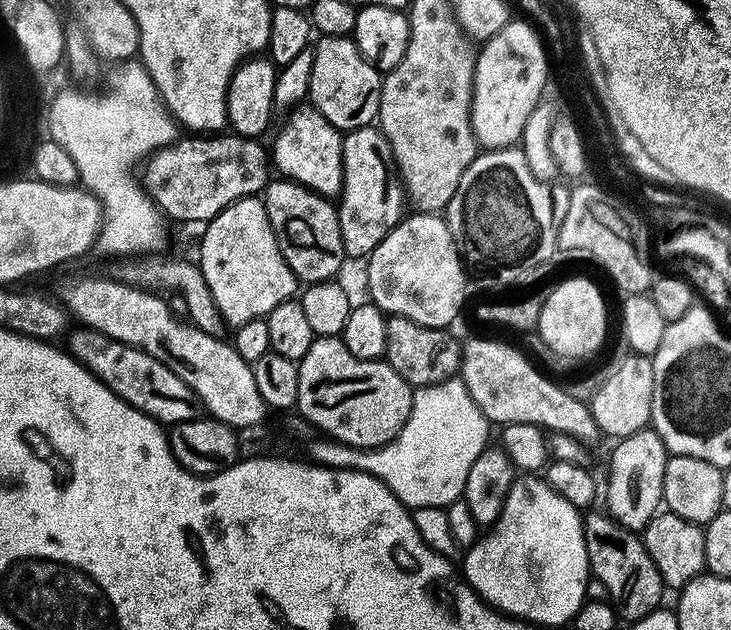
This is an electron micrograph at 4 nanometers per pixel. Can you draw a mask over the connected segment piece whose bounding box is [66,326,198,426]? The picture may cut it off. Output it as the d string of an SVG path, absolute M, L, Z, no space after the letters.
M76 326L70 332L67 333L67 351L130 407L137 408L164 426L186 423L197 418L198 401L190 386L186 386L186 382L182 382L174 370L158 362L158 358L146 354L140 348L123 344L121 340L114 340L94 328Z

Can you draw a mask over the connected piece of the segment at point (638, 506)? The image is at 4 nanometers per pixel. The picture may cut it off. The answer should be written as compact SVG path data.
M649 426L641 432L615 441L612 461L608 464L608 508L610 516L621 527L642 530L661 511L664 499L664 474L670 455L655 428Z

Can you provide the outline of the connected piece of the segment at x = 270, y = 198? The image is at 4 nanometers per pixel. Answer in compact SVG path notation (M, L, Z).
M287 178L269 179L262 199L268 221L282 250L282 258L297 281L310 285L332 280L340 268L340 259L344 260L346 256L336 217L337 205L329 197Z

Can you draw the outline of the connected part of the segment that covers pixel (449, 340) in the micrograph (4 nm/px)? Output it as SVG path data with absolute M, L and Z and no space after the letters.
M401 316L386 319L386 357L389 366L413 389L419 390L431 384L441 384L453 379L460 370L461 341L442 328L427 328L410 322Z

